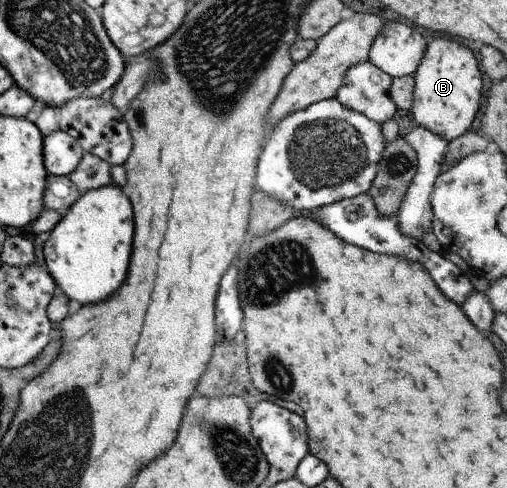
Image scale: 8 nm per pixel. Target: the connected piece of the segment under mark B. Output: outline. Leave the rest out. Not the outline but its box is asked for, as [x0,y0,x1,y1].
[410,38,483,141]

